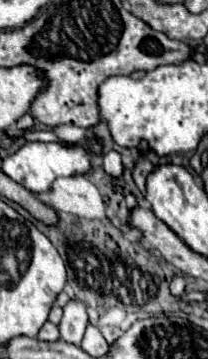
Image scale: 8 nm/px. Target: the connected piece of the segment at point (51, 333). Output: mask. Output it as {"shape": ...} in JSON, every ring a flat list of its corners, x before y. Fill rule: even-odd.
{"shape":[[47,321,43,327,41,327,41,331,39,331,39,335,37,335,41,341,57,341,59,339,59,329,57,329,57,325,53,325,51,321]]}

